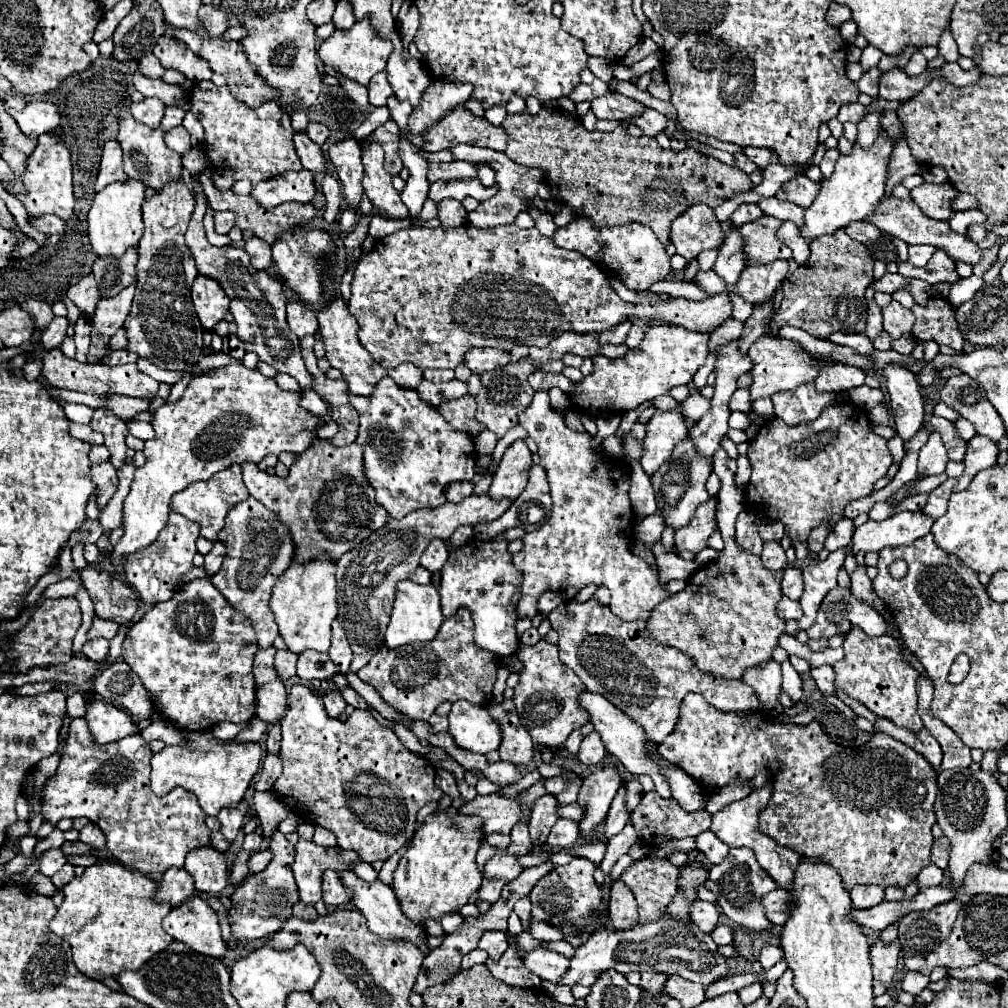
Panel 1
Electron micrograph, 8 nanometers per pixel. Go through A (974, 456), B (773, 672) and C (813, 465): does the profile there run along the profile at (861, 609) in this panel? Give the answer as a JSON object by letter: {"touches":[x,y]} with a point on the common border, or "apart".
{"A":"apart","B":"apart","C":"apart"}

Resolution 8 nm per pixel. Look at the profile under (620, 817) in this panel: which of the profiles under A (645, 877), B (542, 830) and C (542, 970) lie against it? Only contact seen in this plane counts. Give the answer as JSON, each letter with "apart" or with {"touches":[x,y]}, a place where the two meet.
{"A":"apart","B":"apart","C":"apart"}

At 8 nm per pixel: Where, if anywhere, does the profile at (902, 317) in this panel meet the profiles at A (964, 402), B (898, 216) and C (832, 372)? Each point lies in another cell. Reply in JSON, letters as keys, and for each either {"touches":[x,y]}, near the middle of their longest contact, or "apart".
{"A":"apart","B":"apart","C":"apart"}

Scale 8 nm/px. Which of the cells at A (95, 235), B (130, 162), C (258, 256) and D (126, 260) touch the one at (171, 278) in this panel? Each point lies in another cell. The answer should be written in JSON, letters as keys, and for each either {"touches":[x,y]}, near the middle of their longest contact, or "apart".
{"A":{"touches":[143,223]},"B":{"touches":[168,183]},"C":"apart","D":{"touches":[136,264]}}

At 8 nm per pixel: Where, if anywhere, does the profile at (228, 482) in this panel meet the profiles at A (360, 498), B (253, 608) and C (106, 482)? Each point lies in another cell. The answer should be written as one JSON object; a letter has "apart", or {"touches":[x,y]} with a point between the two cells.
{"A":{"touches":[243,481]},"B":{"touches":[226,516]},"C":"apart"}

